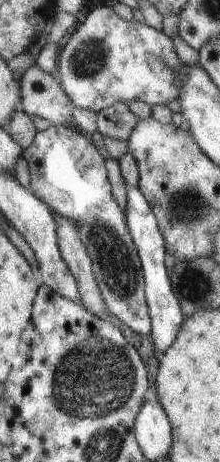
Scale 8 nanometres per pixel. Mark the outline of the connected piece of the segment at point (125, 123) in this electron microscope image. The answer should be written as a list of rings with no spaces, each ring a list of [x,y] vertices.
[[[119,101],[96,112],[96,131],[102,137],[127,140],[136,124],[136,116],[128,110],[126,103]]]

